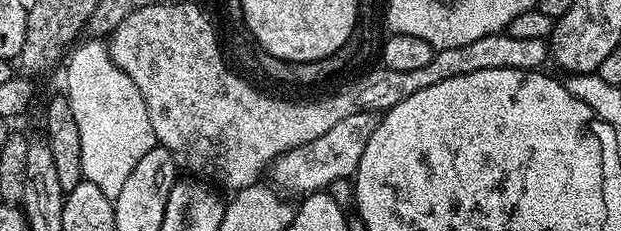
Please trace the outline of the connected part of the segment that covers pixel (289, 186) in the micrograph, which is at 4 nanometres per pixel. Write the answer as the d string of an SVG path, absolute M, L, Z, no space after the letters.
M374 111L355 112L339 120L339 124L335 124L328 132L323 132L319 140L311 140L299 148L291 148L286 154L280 154L271 167L272 185L286 195L297 193L297 196L304 196L324 191L340 178L352 179L359 168L359 160L363 160L361 150L375 132L378 121Z

